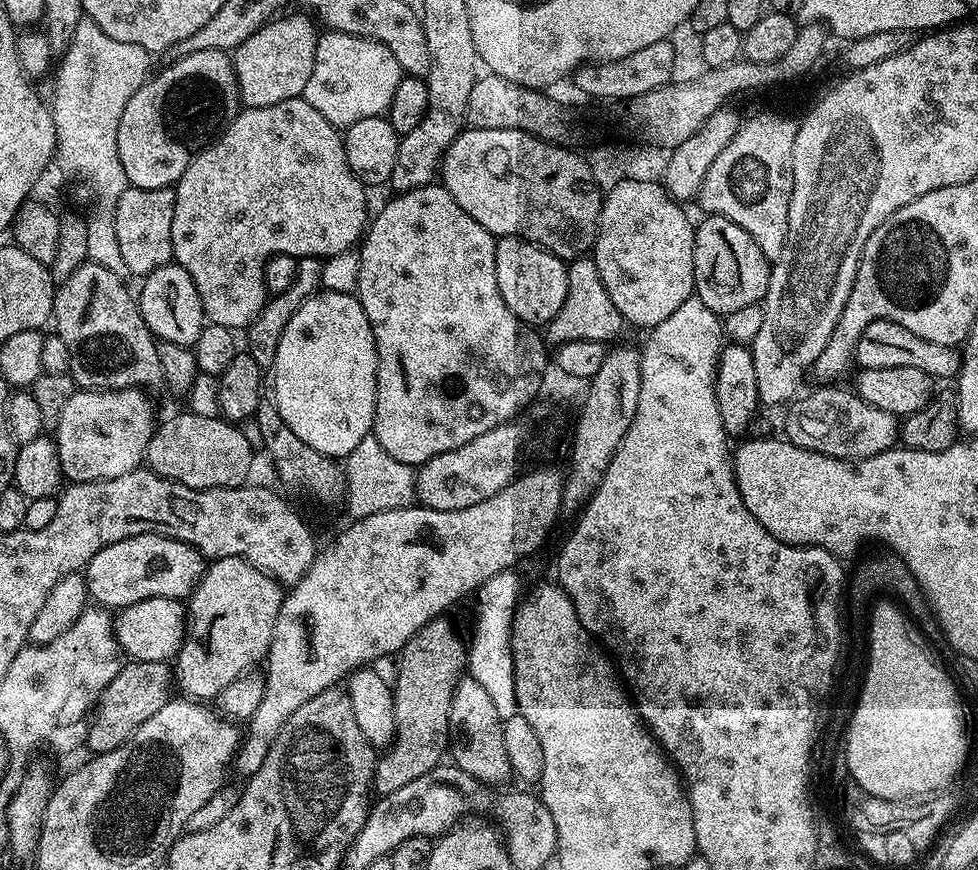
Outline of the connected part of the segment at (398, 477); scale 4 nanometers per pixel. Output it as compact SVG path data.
M374 434L358 442L345 457L346 505L353 519L381 513L382 510L409 507L415 497L415 473L409 464L391 458Z

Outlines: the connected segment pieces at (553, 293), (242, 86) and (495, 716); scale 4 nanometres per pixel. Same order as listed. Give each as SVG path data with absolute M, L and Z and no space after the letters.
M501 236L496 242L494 270L498 274L498 290L502 290L502 298L506 298L506 306L533 326L547 326L562 310L562 301L566 298L565 261L559 260L544 248L522 240L519 236Z
M277 15L263 24L234 49L236 81L244 108L274 106L278 102L303 97L306 82L310 82L318 39L317 25L312 25L304 16L284 15Z
M461 678L456 683L456 689L454 690L454 698L450 702L450 718L448 719L448 739L450 741L450 760L451 763L455 764L457 768L466 770L466 774L470 774L470 778L474 778L478 781L479 784L487 786L489 789L500 788L503 789L505 786L503 784L513 783L514 777L512 775L512 767L510 766L510 758L506 758L504 749L500 747L502 742L502 730L504 729L504 721L501 720L500 715L498 714L498 706L494 706L494 702L490 698L490 694L486 694L486 690L483 689L478 682L474 682L471 678Z

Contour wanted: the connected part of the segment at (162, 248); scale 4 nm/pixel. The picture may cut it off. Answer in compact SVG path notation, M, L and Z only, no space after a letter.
M128 187L118 198L116 211L116 229L118 230L118 246L122 250L122 258L126 266L130 266L132 276L143 278L162 266L173 263L172 227L174 226L175 187L145 188Z

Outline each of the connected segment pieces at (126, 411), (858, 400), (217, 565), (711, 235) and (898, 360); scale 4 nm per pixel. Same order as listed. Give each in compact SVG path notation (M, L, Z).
M140 388L77 390L54 430L65 481L81 484L118 478L141 467L154 431L152 404Z
M820 386L817 392L809 396L801 395L787 405L788 417L784 420L783 435L791 444L802 446L806 450L814 450L818 454L833 456L839 460L865 460L874 454L882 454L887 448L897 447L901 421L894 414L886 414L886 410L878 410L878 406L870 406L855 391L840 386Z
M231 556L230 558L222 558L221 560L213 560L205 567L204 575L200 577L199 582L196 583L196 588L193 590L190 599L186 604L186 635L184 637L184 645L180 647L180 651L176 653L174 657L174 680L178 685L181 693L187 694L189 697L195 698L201 702L208 702L212 699L219 697L222 690L226 690L226 686L230 686L230 682L234 682L234 678L238 678L244 672L255 669L256 664L265 659L268 655L268 647L272 641L272 635L274 634L274 622L278 622L278 610L282 610L282 602L286 595L285 589L282 587L279 580L276 580L273 576L262 571L260 568L255 568L250 562L246 562L240 556Z
M705 215L701 224L695 225L694 231L694 282L696 283L694 294L710 310L714 310L716 315L723 318L729 316L734 310L739 310L742 306L760 304L763 301L766 290L768 289L768 277L770 275L770 261L762 254L758 242L742 230L734 222L730 222L725 216Z
M872 320L862 330L856 343L855 363L861 369L883 370L893 366L911 366L922 370L922 374L931 376L937 381L959 377L962 356L953 346L942 346L942 342L926 342L918 338L918 334L906 330L906 326L898 326L898 322L889 320Z

